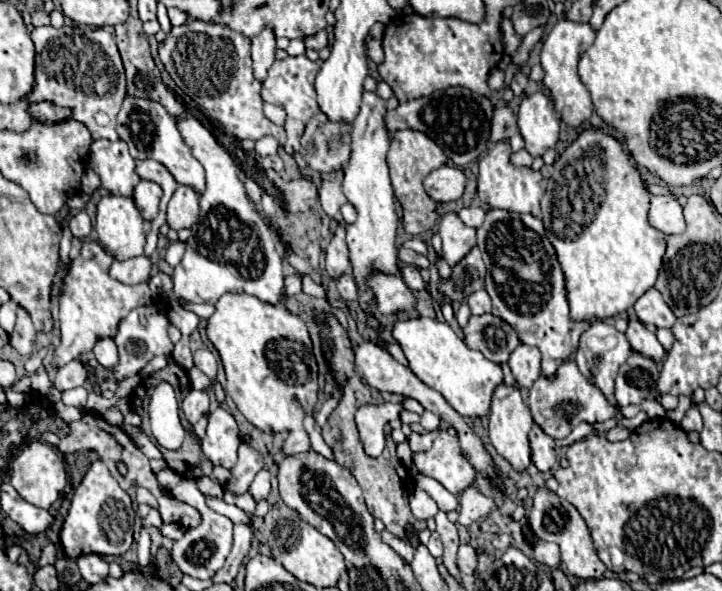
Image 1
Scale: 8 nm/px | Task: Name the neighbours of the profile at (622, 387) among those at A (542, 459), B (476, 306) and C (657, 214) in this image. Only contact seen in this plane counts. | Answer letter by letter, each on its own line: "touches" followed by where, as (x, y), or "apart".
A: apart
B: apart
C: apart

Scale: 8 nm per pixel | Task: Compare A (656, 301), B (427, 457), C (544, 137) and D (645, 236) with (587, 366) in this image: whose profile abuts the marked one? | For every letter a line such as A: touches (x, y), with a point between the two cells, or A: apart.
A: apart
B: apart
C: apart
D: touches (599, 319)

